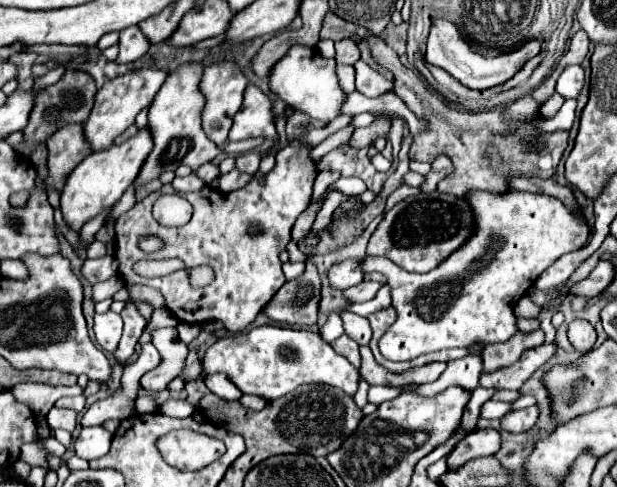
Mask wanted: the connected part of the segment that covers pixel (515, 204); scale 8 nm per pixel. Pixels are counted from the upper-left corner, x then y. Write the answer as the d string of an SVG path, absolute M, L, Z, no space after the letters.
M511 189L505 193L469 191L465 201L473 207L477 227L441 267L429 273L409 273L383 257L365 257L361 263L365 273L383 273L391 287L397 321L379 341L379 351L389 361L409 361L447 347L469 347L475 341L511 339L517 333L513 315L517 301L555 259L581 249L589 239L591 229L585 217L573 215L561 199L549 195Z

